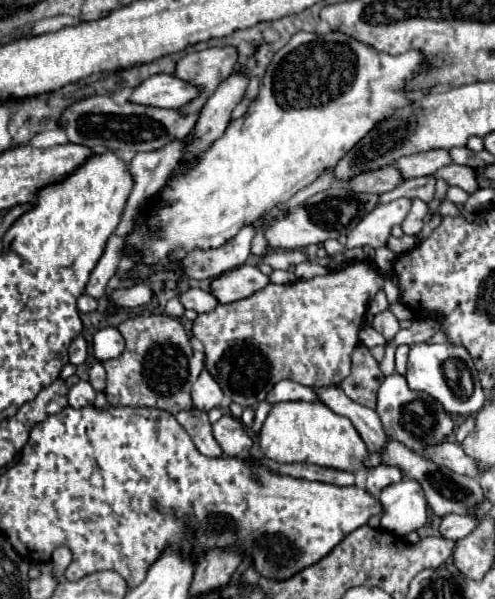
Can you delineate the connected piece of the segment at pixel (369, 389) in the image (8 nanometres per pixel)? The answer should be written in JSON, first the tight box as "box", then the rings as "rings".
{"box":[340,345,384,405],"rings":[[[358,345],[352,355],[352,373],[340,383],[346,395],[362,405],[368,405],[368,399],[376,399],[376,391],[382,385],[384,375],[364,345]]]}

